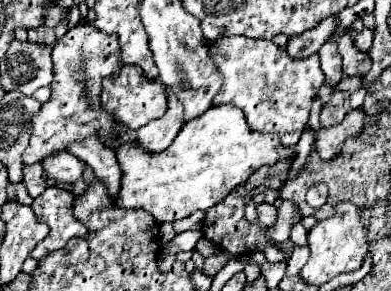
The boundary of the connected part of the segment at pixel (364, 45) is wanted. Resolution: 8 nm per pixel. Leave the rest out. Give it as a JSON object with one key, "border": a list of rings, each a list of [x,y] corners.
{"border":[[[352,28],[347,31],[355,46],[358,46],[360,51],[368,53],[373,42],[373,31],[364,28],[361,32],[356,32]]]}

